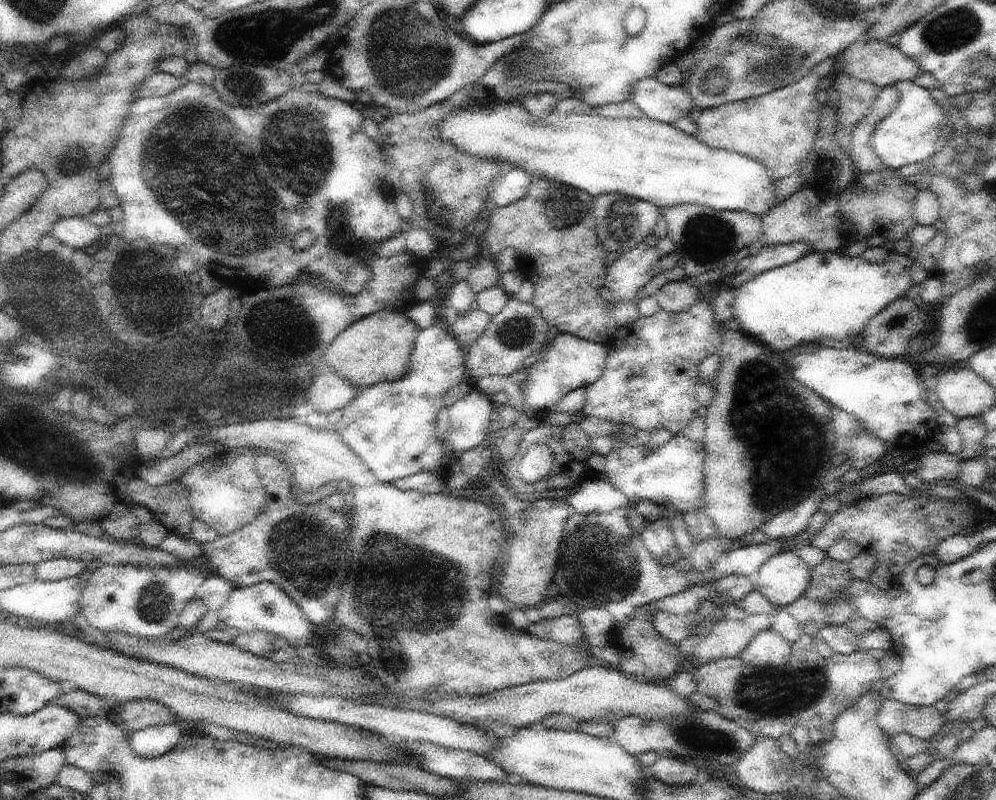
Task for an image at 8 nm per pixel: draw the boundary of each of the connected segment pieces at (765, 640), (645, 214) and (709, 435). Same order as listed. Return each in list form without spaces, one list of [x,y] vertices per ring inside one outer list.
[[[760,631],[738,656],[746,663],[759,667],[786,666],[793,653],[792,644],[777,631]]]
[[[618,193],[601,194],[596,198],[596,218],[598,218],[597,235],[607,254],[617,252],[620,255],[630,252],[653,233],[660,209],[645,200],[630,198]]]
[[[724,325],[721,326],[723,345],[719,350],[721,361],[719,364],[718,378],[716,378],[714,398],[707,406],[707,415],[705,424],[707,428],[703,437],[703,445],[705,450],[705,463],[703,473],[705,474],[705,503],[707,504],[705,514],[707,514],[718,526],[721,534],[726,536],[726,539],[739,539],[745,534],[752,534],[754,530],[766,524],[771,518],[780,514],[786,509],[792,508],[802,501],[807,499],[814,488],[820,484],[820,480],[828,474],[828,470],[834,465],[832,464],[832,456],[836,454],[835,450],[835,432],[832,428],[831,420],[831,402],[823,396],[816,394],[811,388],[797,381],[789,371],[787,364],[779,353],[773,351],[770,347],[760,344],[752,339],[745,331],[738,330],[733,332],[727,330]]]

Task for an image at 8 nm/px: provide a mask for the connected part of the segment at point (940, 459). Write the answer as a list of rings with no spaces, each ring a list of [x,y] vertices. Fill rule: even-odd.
[[[944,451],[931,452],[919,459],[919,466],[915,470],[924,482],[932,484],[937,479],[956,482],[961,475],[962,461],[959,455]]]

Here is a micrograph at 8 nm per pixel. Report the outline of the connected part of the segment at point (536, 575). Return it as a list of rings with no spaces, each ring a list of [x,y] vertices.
[[[566,498],[539,499],[533,502],[510,500],[504,504],[508,510],[508,528],[512,530],[512,546],[510,546],[510,560],[502,580],[502,598],[508,602],[530,608],[546,600],[546,592],[554,582],[558,557],[560,556],[563,532],[572,514],[572,507],[566,503]]]

